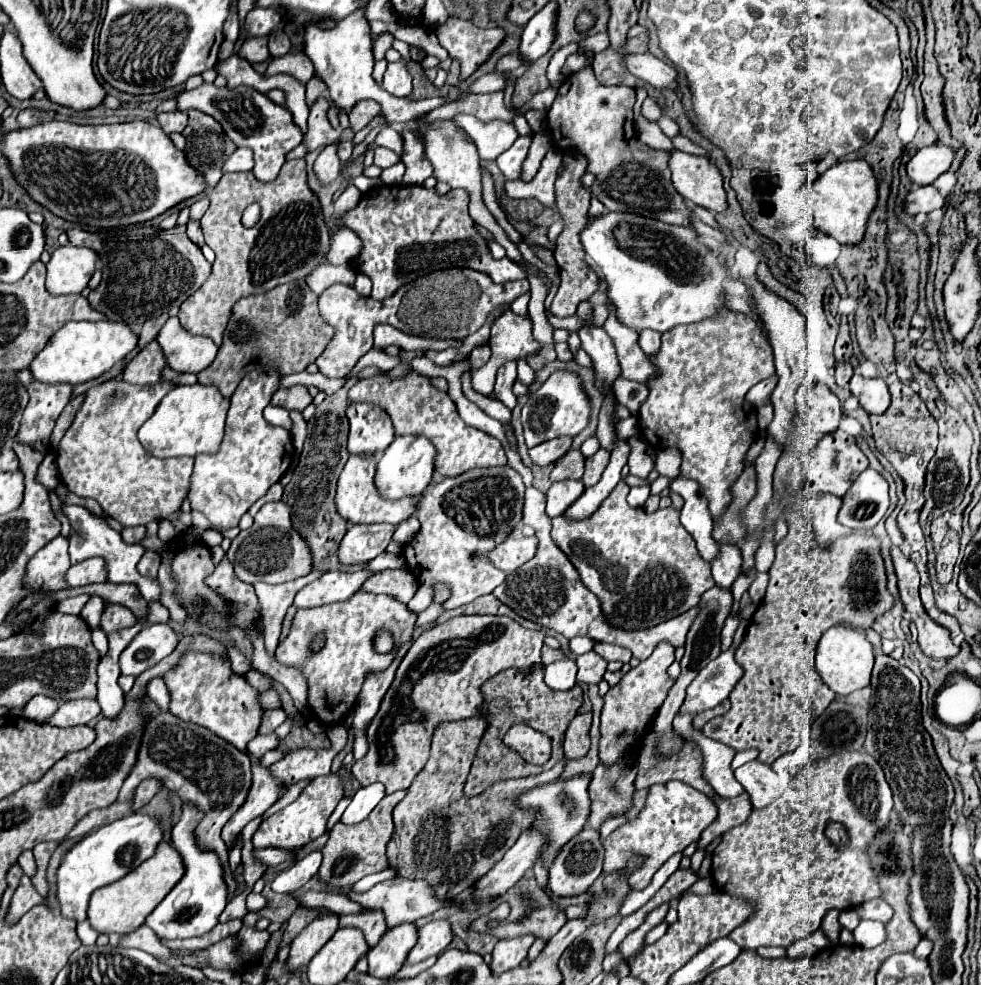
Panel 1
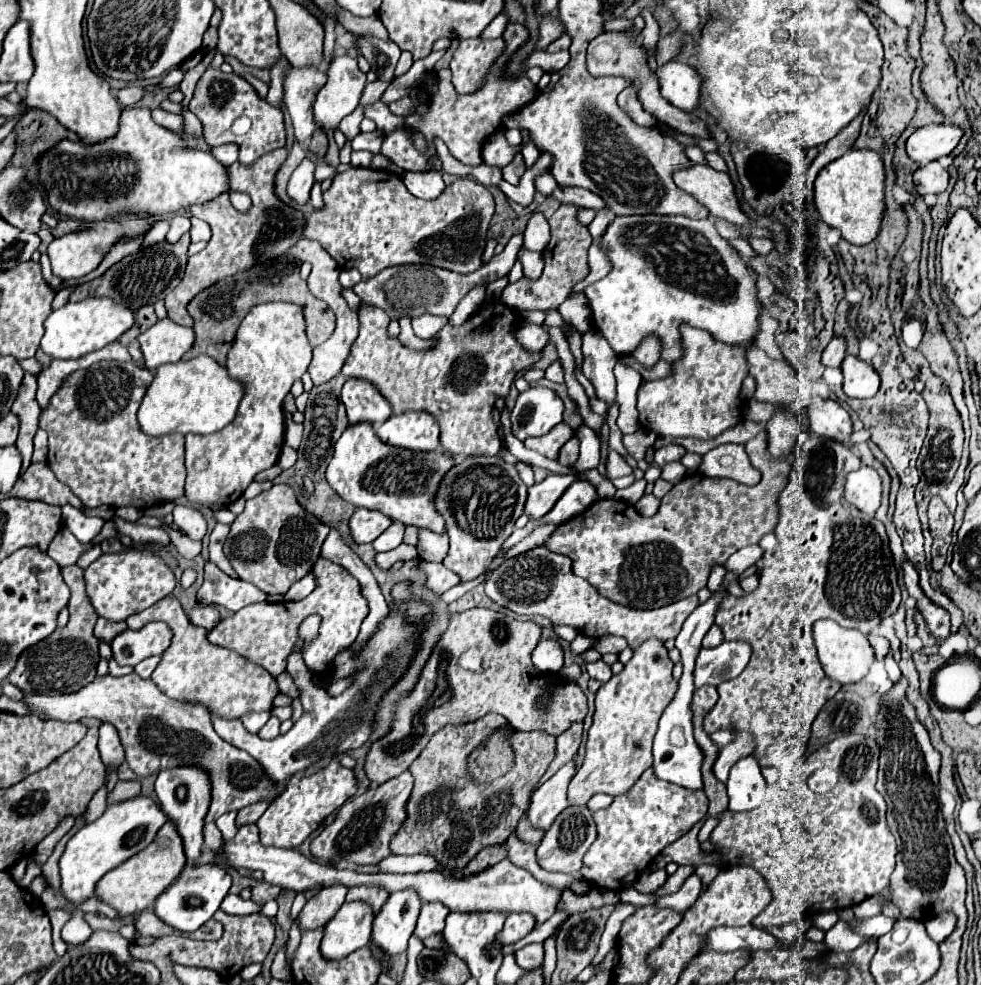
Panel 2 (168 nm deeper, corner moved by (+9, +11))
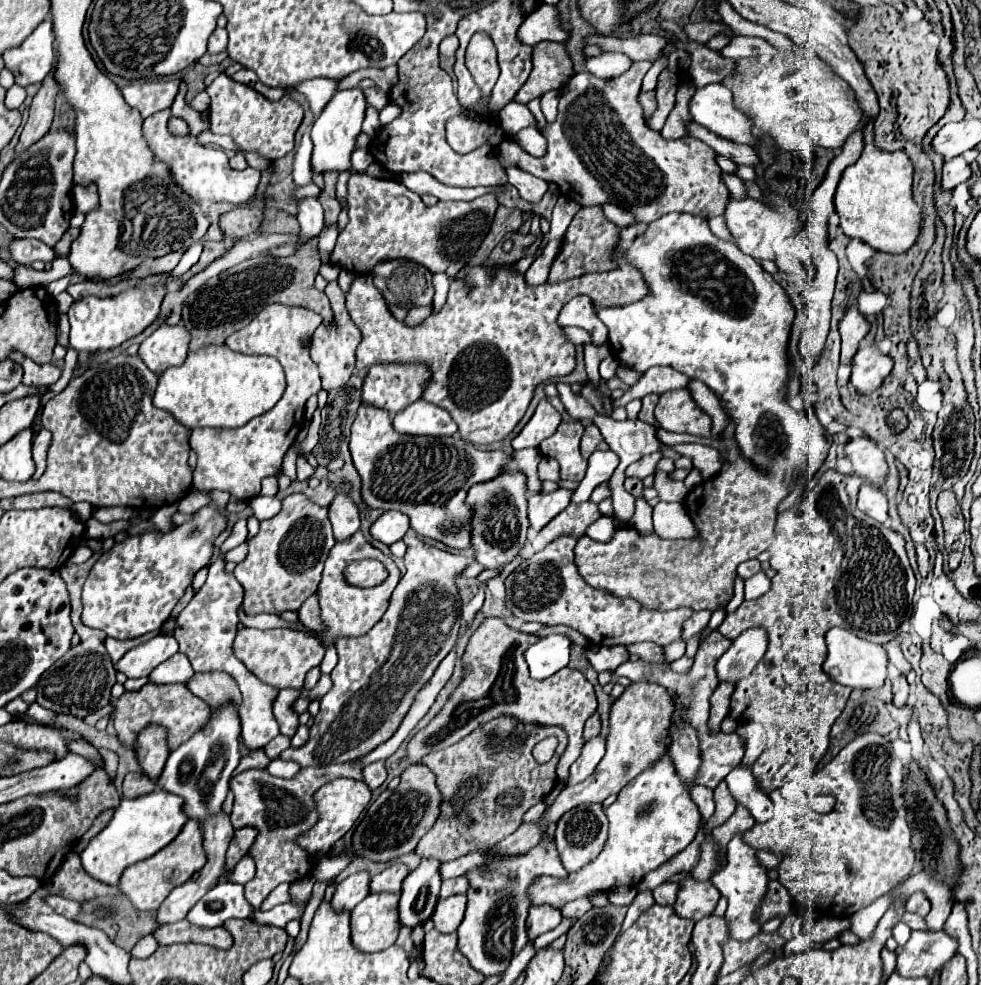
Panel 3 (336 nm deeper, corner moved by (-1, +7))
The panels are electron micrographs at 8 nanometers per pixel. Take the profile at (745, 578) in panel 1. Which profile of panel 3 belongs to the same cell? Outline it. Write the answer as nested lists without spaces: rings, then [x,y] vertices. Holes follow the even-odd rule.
[[[753,627],[743,631],[731,647],[717,661],[717,675],[721,681],[737,683],[741,677],[749,675],[767,649],[767,631],[761,627]]]

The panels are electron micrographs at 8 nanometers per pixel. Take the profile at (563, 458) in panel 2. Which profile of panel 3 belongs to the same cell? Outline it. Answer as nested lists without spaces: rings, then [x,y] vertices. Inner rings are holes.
[[[587,425],[585,427],[585,433],[583,433],[583,439],[581,439],[581,453],[583,453],[583,457],[587,459],[593,451],[597,451],[597,449],[601,449],[601,451],[605,451],[605,449],[609,449],[609,445],[605,443],[605,439],[601,437],[601,431],[599,431],[599,427],[597,425]]]

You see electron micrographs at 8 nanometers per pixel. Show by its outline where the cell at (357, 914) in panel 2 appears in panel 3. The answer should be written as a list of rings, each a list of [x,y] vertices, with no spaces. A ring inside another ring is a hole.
[[[369,893],[351,911],[351,937],[357,949],[373,953],[397,941],[399,893]]]

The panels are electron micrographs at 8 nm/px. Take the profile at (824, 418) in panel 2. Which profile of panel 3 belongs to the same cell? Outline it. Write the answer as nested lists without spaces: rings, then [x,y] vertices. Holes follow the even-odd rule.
[[[869,437],[851,439],[845,445],[845,455],[851,461],[855,475],[879,489],[883,487],[883,483],[887,481],[885,455],[875,447],[875,443]]]

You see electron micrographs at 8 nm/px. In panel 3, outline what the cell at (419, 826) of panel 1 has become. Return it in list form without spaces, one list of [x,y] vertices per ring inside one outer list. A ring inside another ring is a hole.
[[[505,715],[477,727],[473,733],[469,733],[455,745],[425,755],[421,763],[425,763],[437,775],[437,785],[443,793],[443,803],[441,803],[441,817],[437,819],[433,829],[419,841],[415,853],[419,853],[421,857],[435,857],[439,861],[455,861],[461,855],[467,855],[469,851],[493,847],[495,843],[499,843],[499,839],[511,835],[523,823],[525,811],[535,803],[543,801],[553,791],[557,783],[555,765],[563,755],[565,747],[567,747],[567,733],[561,727],[539,727],[533,723],[519,723],[519,719]],[[549,735],[555,735],[559,739],[559,745],[555,749],[553,759],[545,765],[539,765],[533,759],[531,749],[533,745],[539,743],[539,739],[545,739]]]

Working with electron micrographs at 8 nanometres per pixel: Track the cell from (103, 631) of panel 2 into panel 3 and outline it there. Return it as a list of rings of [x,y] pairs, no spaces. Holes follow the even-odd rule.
[[[152,631],[143,635],[143,637],[129,639],[129,641],[119,641],[119,639],[111,639],[111,637],[107,637],[107,639],[105,639],[105,647],[107,647],[107,653],[109,653],[109,657],[113,659],[113,663],[117,663],[127,651],[147,642],[158,634],[159,631]]]

